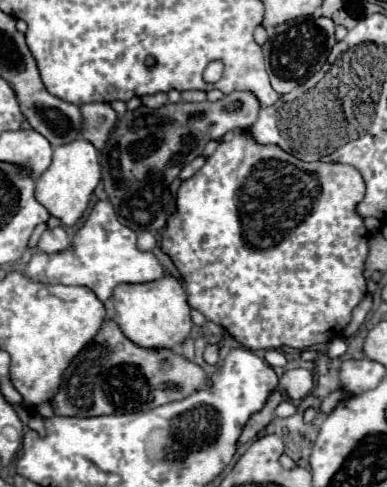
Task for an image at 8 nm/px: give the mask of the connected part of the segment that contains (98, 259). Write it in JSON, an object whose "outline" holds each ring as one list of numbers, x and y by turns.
{"outline":[[101,200,93,206,85,224,75,232,73,244,67,250,47,254,35,252,27,262,23,274,33,282,43,284,69,284,69,286,89,286,99,300,107,300,113,288,123,282,139,284,151,282,165,274,163,266,153,252,141,252,135,246,137,234,117,220,117,214,109,200]]}

